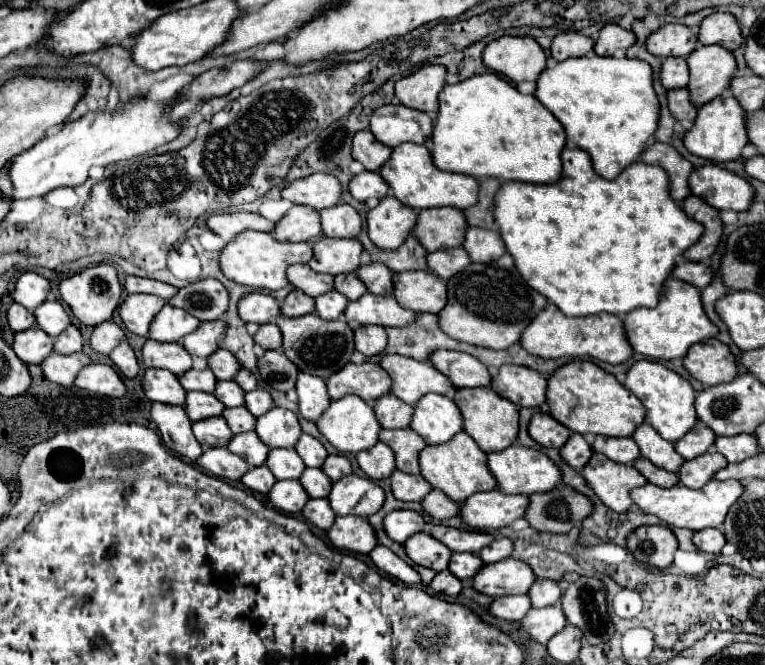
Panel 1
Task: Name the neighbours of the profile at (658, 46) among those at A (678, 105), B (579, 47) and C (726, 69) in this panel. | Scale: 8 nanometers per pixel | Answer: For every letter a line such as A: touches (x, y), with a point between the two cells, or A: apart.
A: apart
B: apart
C: touches (692, 51)

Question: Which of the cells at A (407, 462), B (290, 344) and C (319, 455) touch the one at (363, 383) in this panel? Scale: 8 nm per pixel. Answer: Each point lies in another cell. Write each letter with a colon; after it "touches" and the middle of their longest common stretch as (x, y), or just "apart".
A: apart
B: touches (338, 370)
C: apart

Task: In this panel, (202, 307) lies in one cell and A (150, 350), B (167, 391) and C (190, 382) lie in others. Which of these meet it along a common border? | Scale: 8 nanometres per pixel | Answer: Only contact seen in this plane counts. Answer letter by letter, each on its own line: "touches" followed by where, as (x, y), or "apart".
A: apart
B: apart
C: apart

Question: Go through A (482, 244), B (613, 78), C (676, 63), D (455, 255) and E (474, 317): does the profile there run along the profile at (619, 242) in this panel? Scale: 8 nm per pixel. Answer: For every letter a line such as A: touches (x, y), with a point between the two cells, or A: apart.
A: touches (502, 239)
B: touches (593, 165)
C: apart
D: apart
E: touches (525, 279)

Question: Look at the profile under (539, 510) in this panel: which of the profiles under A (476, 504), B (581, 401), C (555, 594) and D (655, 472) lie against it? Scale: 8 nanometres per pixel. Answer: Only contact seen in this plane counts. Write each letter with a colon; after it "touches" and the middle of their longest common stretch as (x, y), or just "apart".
A: touches (527, 506)
B: apart
C: apart
D: apart

